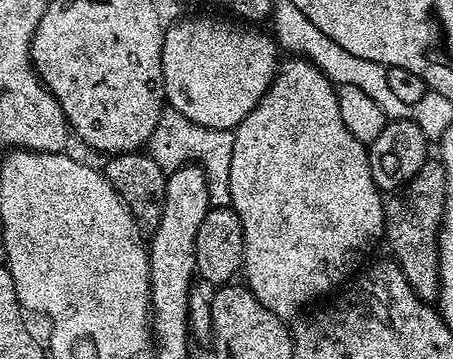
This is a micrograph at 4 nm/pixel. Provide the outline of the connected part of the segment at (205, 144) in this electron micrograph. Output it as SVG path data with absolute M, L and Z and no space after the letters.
M165 109L164 114L158 120L158 128L154 128L154 136L148 142L147 153L151 154L153 160L160 165L164 171L171 172L179 166L198 164L204 170L208 181L208 201L212 206L231 206L230 200L230 156L234 156L234 133L231 130L219 130L218 128L202 128L186 116L182 116L176 110Z

